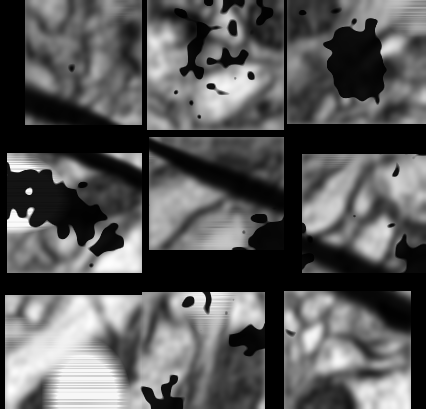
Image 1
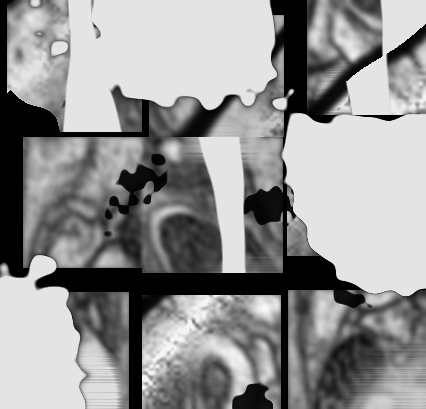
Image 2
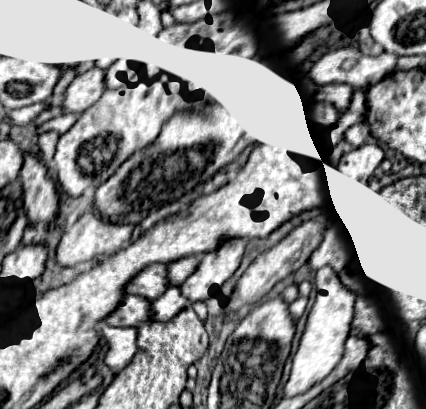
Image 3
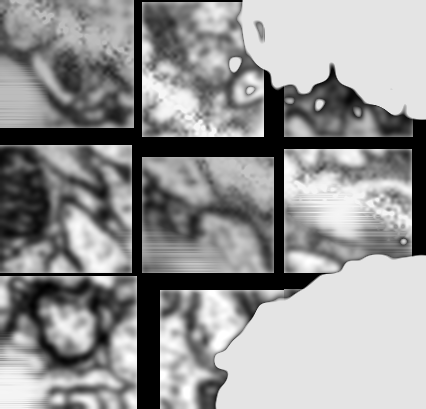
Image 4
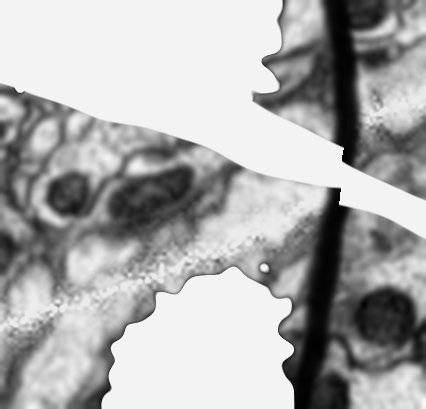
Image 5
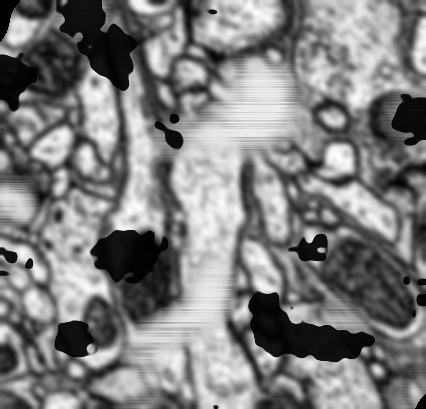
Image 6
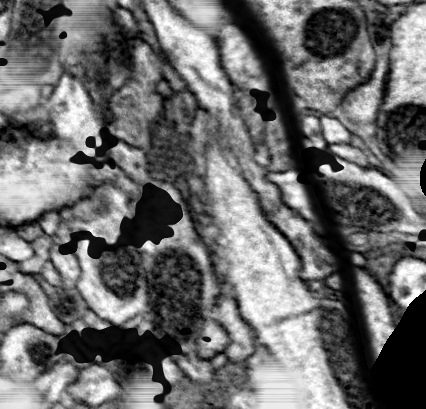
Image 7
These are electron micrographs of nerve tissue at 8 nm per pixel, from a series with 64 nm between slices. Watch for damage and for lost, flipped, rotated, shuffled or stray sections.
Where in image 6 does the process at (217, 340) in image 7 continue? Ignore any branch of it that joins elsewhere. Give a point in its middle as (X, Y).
(124, 385)

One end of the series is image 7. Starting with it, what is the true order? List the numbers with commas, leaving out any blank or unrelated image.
7, 1, 4, 2, 6, 3, 5

